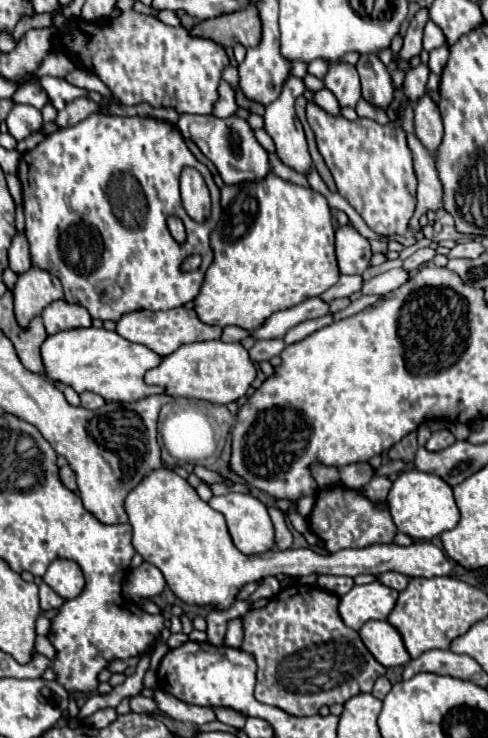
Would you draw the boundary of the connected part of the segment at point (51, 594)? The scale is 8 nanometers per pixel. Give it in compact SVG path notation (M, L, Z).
M46 583L40 585L40 609L42 609L42 611L60 609L62 603L64 603L64 599L62 599L56 591L52 591Z

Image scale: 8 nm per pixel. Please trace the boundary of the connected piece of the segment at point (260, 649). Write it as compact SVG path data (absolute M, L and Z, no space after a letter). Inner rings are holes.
M290 585L272 597L264 609L248 611L244 623L242 651L250 653L258 665L256 699L266 705L280 707L288 715L308 717L316 715L322 705L346 703L358 693L370 693L374 681L386 673L386 669L372 657L372 653L360 641L358 631L344 625L338 613L338 595L312 585Z

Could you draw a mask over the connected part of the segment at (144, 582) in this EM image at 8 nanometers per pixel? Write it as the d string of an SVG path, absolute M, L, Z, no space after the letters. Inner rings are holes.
M142 563L138 569L130 571L130 575L124 581L124 595L130 601L138 599L150 599L166 587L166 579L158 567L152 563Z

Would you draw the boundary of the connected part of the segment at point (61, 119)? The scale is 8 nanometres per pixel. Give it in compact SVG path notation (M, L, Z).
M80 97L80 99L74 99L70 101L64 111L58 111L58 117L56 117L56 125L58 127L74 127L76 123L80 123L82 119L86 119L88 115L96 113L98 111L98 105L86 97Z

